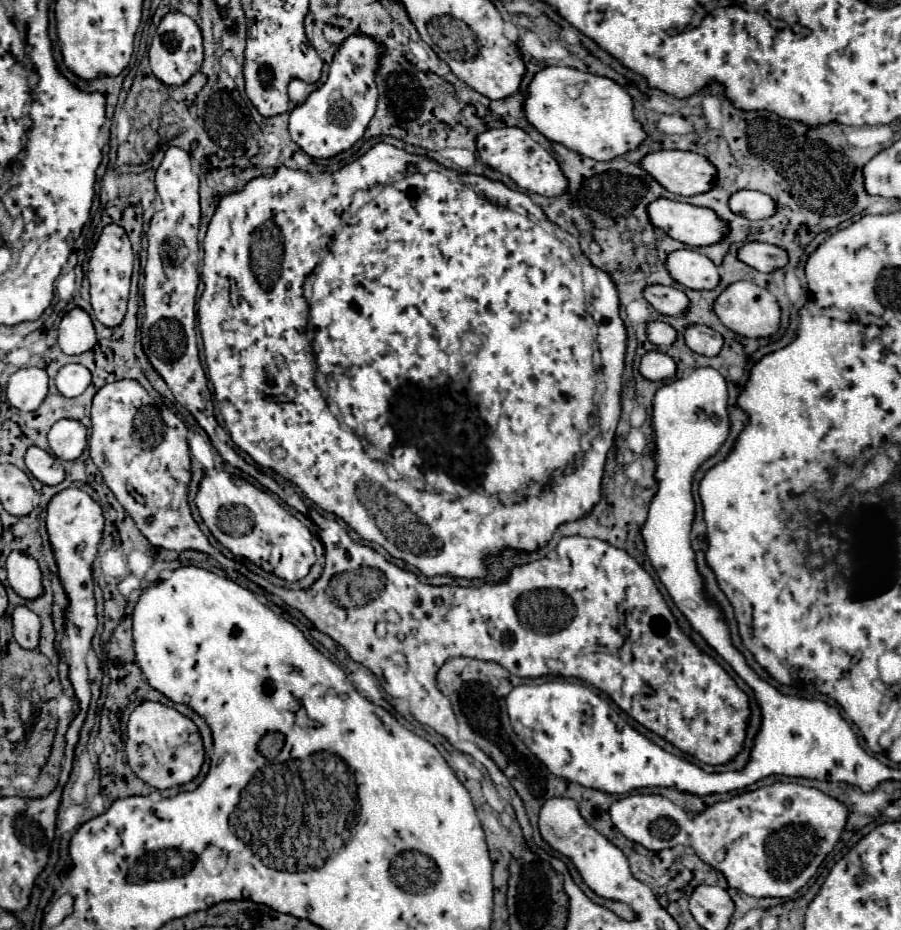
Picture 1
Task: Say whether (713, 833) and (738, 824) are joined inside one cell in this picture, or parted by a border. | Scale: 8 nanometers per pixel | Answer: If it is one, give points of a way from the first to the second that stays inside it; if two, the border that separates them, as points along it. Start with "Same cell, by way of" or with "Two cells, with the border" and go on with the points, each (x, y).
Same cell, by way of (724, 839)

